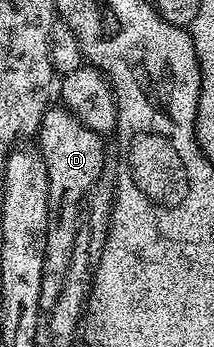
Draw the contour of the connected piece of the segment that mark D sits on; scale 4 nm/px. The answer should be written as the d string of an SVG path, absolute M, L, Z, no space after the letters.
M52 105L47 108L37 132L37 150L42 155L49 173L49 189L52 196L57 197L57 214L53 219L51 234L47 237L47 256L41 281L39 306L49 309L61 297L63 279L67 276L71 261L71 250L75 248L77 232L75 226L81 223L81 209L90 196L92 187L101 177L105 169L103 163L104 136L89 129L76 115L72 115L62 105Z

